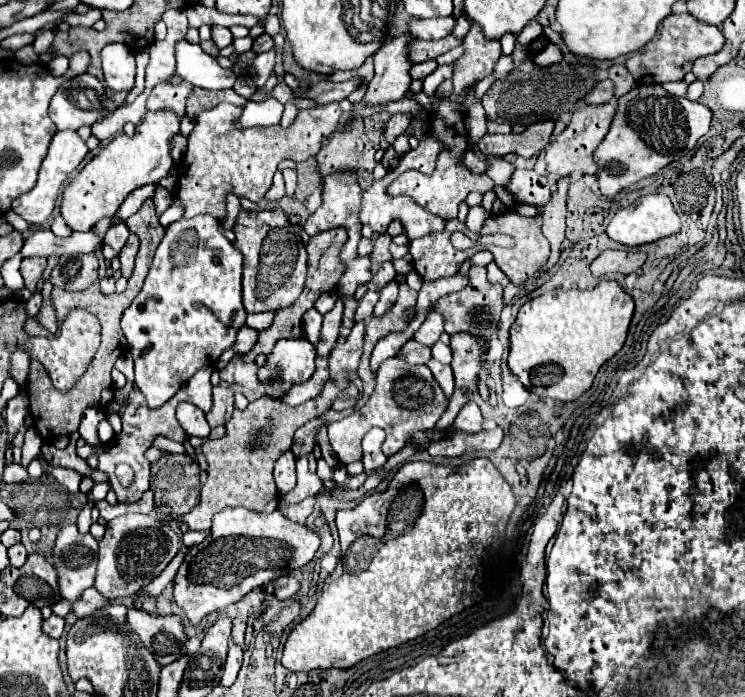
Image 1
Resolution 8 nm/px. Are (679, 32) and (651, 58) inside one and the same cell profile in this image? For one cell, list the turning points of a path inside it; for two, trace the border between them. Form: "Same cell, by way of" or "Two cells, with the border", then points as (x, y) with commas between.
Same cell, by way of (682, 37)

